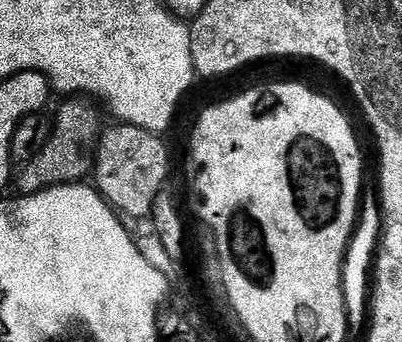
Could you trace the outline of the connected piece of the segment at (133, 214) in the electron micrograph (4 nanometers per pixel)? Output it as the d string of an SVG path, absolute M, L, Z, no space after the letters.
M111 124L102 131L97 139L97 149L93 154L93 185L120 215L131 218L150 217L154 204L164 189L169 174L169 150L154 131L144 126L130 124Z

